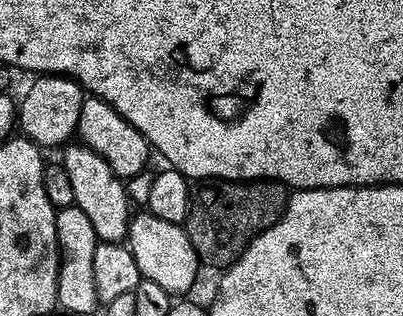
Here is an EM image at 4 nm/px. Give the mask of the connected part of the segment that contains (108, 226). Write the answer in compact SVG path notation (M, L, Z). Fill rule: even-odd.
M81 142L67 143L62 154L60 165L67 172L72 184L73 205L79 207L92 222L97 239L107 244L125 241L132 215L132 205L126 197L125 183L112 170L112 166L108 166L108 162L100 158L100 154L96 154Z

